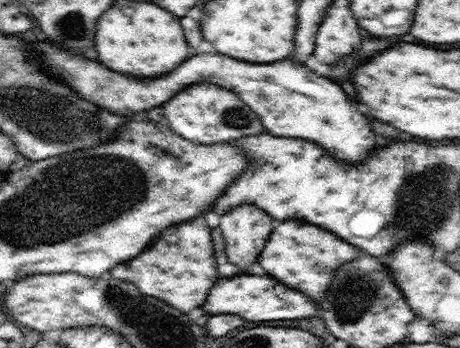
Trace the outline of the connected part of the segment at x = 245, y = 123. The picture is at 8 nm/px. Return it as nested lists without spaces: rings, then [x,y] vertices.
[[[194,84],[186,90],[180,90],[170,102],[164,106],[164,122],[182,138],[200,144],[234,141],[243,137],[259,135],[265,131],[258,115],[238,95],[220,88],[216,84]]]

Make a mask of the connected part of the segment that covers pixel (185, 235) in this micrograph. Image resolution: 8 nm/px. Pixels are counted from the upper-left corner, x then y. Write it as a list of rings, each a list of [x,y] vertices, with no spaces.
[[[203,215],[195,216],[190,222],[170,226],[158,234],[156,244],[150,244],[136,258],[113,266],[108,276],[134,283],[145,296],[154,296],[182,312],[202,309],[210,288],[220,278],[211,228]]]

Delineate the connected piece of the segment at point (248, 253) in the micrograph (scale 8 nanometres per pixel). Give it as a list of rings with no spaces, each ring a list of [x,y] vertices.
[[[241,204],[220,217],[219,228],[225,240],[228,260],[250,272],[274,228],[274,220],[258,206]]]

